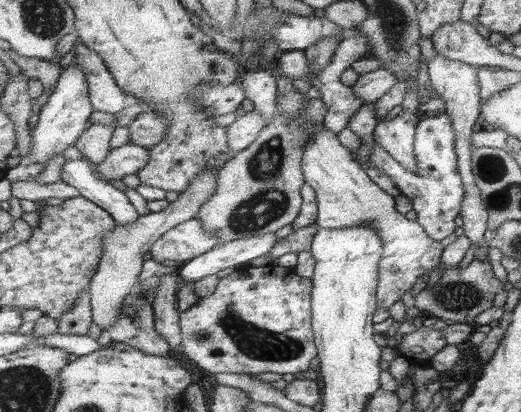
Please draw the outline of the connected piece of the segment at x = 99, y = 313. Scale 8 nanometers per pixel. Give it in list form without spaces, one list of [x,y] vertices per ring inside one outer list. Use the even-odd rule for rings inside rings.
[[[208,168],[204,174],[196,176],[188,190],[179,195],[179,198],[170,203],[165,210],[149,212],[136,219],[136,222],[128,226],[118,225],[104,236],[103,261],[99,265],[99,271],[91,281],[90,294],[92,294],[93,323],[101,329],[110,327],[118,321],[123,311],[122,306],[126,297],[137,290],[142,265],[144,265],[144,253],[150,252],[151,245],[160,240],[168,231],[180,226],[182,223],[199,218],[202,206],[206,204],[218,189],[218,173],[220,170]]]

